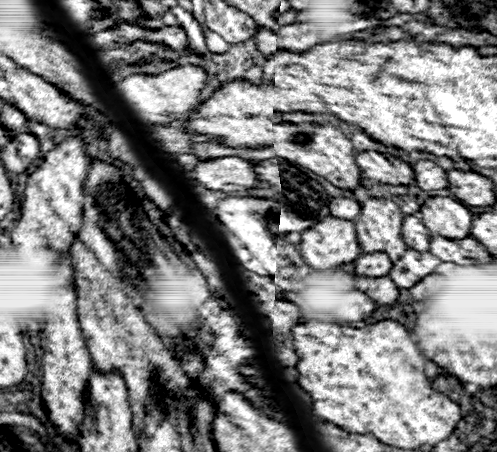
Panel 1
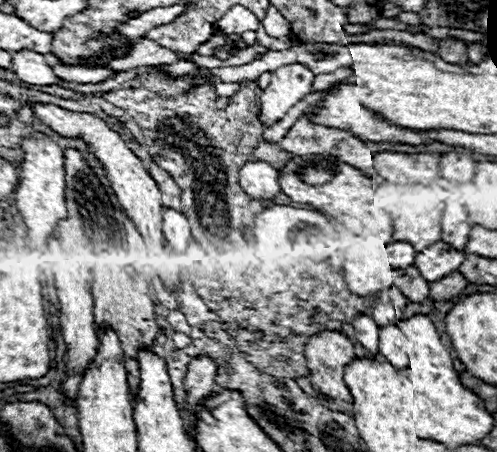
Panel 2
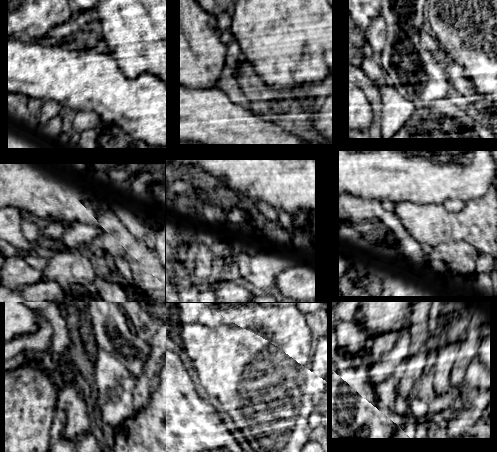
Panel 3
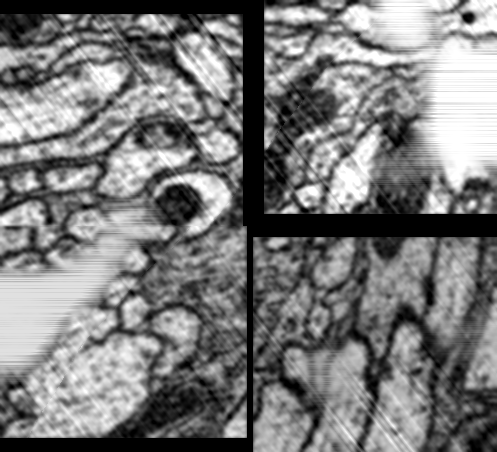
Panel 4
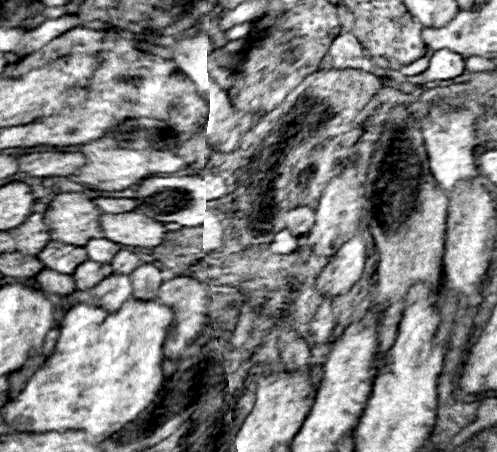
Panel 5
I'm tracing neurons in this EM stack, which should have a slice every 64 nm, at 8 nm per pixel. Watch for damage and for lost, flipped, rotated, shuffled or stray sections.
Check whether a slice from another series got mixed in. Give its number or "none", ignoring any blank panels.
3

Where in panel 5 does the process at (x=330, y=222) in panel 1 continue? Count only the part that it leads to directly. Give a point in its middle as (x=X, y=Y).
(x=130, y=229)

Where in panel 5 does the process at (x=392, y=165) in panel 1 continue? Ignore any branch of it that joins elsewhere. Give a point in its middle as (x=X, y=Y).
(x=46, y=165)

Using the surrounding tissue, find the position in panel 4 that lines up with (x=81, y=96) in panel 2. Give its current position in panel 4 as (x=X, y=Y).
(x=409, y=76)

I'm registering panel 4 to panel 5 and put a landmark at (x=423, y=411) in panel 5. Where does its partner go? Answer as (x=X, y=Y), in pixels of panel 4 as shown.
(x=422, y=411)

